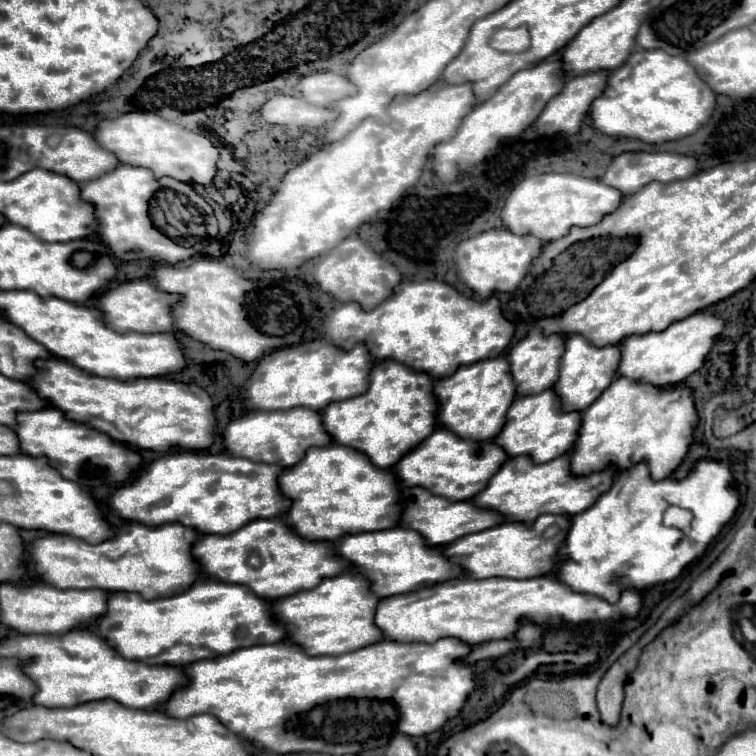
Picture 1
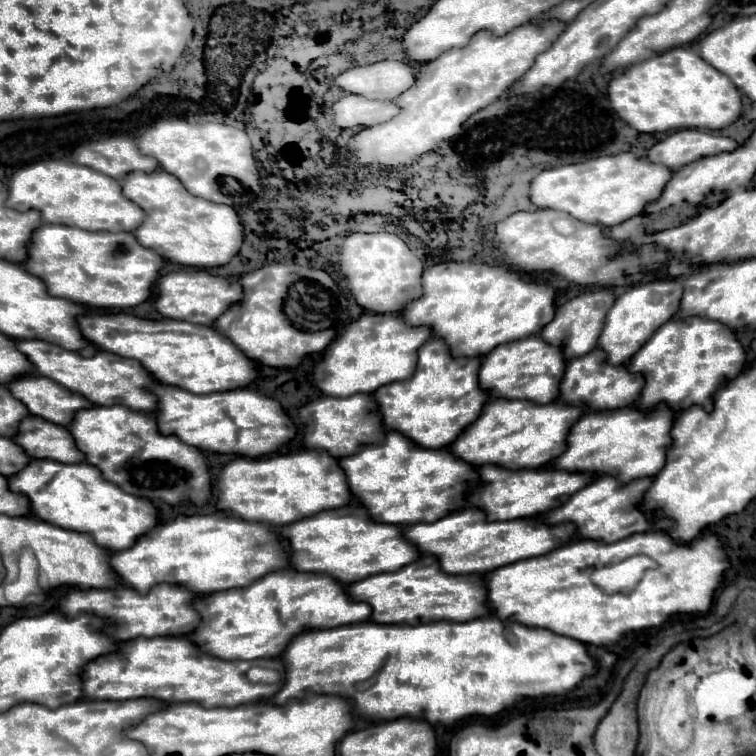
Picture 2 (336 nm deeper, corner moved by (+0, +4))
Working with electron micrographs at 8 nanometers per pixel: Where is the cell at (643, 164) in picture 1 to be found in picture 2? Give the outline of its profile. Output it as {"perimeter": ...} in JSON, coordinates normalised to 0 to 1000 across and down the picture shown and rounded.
{"perimeter":[[[898,172],[869,188],[853,206],[856,214],[877,217],[885,225],[898,225],[906,217],[927,212],[933,206],[972,198],[975,188],[959,180],[943,180],[927,172]]]}

